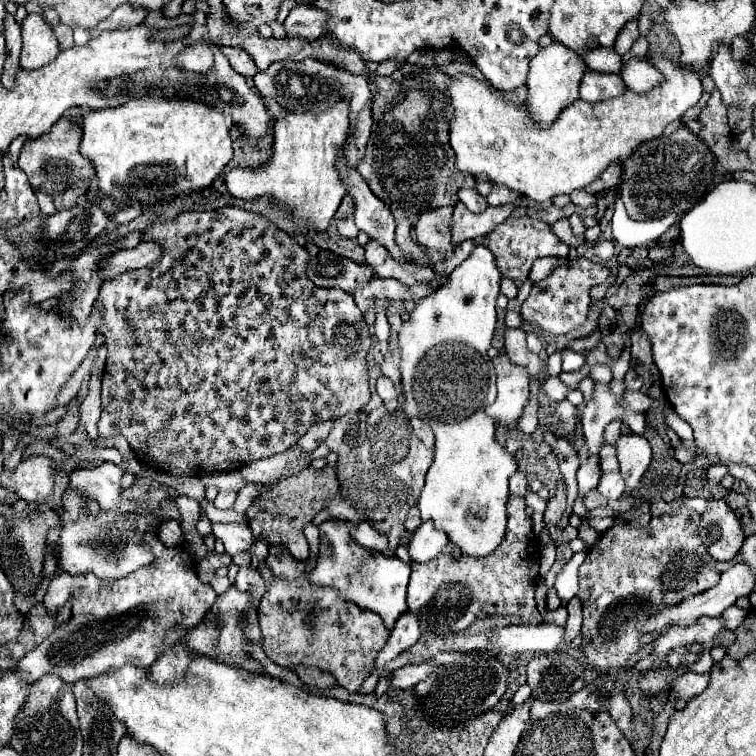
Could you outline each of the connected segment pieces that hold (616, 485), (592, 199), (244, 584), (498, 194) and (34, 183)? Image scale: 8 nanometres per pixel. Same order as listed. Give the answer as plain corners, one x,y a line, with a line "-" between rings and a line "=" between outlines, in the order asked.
619,471
603,473
601,479
599,479
597,489
599,489
599,493
601,493
605,499
615,501
615,499
619,499
619,497
625,493
625,481
623,481
623,477
619,475
=
581,189
581,191
573,191
573,193
571,193
571,203
575,203
577,207
583,207
583,209
587,209
587,207
595,207
595,205
597,205
597,195
587,193
585,189
=
243,565
243,567
239,567
237,579
235,579
235,587
239,591
249,591
253,597
261,599
267,585
265,585
263,575
257,569
253,569
251,565
=
493,185
491,193
487,195
487,203
489,205
505,205
505,203
513,203
515,199
519,199
521,195
517,191
509,191
507,187
497,187
=
61,117
49,133
41,135
41,139
27,139
19,155
19,167
27,173
31,187
37,191
45,191
49,195
63,193
65,189
75,187
79,181
89,181
91,187
97,187
97,173
93,171
89,159
85,159
79,153
79,141
81,125
69,121
67,117

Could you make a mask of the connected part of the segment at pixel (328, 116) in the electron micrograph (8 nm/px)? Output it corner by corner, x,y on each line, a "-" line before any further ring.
341,99
321,113
287,113
287,117
277,119
273,157
261,169
231,169
225,177
223,189
239,199
271,195
283,207
291,207
299,221
307,221
313,229
325,231
347,193
335,167
339,147
347,139
347,113
349,103
347,99

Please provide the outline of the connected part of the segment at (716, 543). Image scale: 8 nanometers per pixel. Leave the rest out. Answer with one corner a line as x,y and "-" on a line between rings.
711,497
707,503
709,509
701,515
699,537
715,561
729,561
745,541
741,523
723,499

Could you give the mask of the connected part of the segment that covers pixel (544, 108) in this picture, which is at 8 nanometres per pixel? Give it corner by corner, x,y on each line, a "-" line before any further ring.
553,41
551,45
541,47
541,51
531,59
531,71
527,75
527,99
523,103
531,119
537,121
537,125
551,125
565,107
579,99
579,83
585,73
587,65
583,59
565,45

